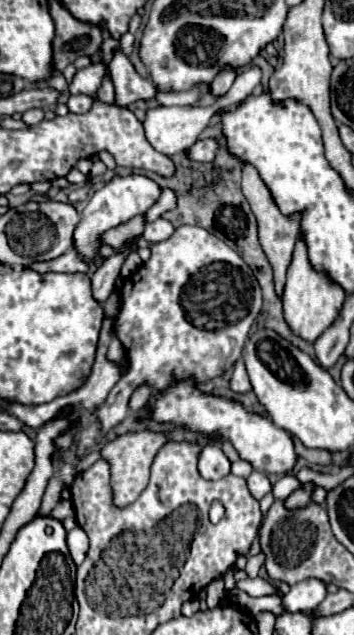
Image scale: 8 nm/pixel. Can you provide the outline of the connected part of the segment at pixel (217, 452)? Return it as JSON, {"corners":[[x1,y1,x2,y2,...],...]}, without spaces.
{"corners":[[205,445,205,449,201,451,201,457,199,457,199,471,205,479,225,477,229,473,229,467,231,467,231,463,219,447]]}

